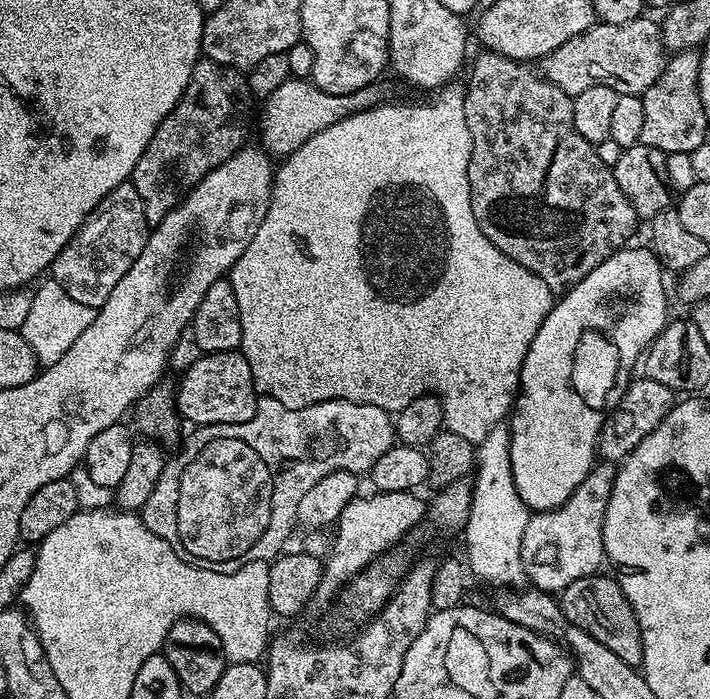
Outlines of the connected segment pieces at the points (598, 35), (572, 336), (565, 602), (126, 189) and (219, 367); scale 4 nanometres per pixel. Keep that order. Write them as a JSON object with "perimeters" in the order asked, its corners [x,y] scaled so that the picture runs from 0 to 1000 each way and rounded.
{"perimeters":[[[[907,27],[875,34],[835,33],[820,49],[803,54],[803,60],[792,60],[786,72],[763,82],[766,113],[803,139],[820,134],[820,129],[831,129],[831,123],[859,123],[876,137],[901,137],[921,123],[938,93],[931,36]]],[[[882,352],[859,369],[851,372],[844,381],[838,382],[806,413],[801,413],[772,446],[770,455],[765,458],[765,464],[758,472],[758,478],[752,481],[752,489],[746,495],[746,501],[741,506],[741,512],[735,518],[735,529],[732,531],[732,554],[730,565],[724,572],[724,582],[718,589],[718,614],[721,625],[718,627],[718,661],[721,662],[721,677],[724,678],[724,695],[730,701],[730,707],[735,712],[735,718],[751,734],[773,732],[786,724],[792,724],[792,718],[797,718],[797,712],[803,712],[803,707],[808,707],[808,701],[814,701],[814,695],[820,695],[823,685],[834,675],[837,665],[842,658],[842,631],[845,618],[851,614],[851,602],[854,599],[854,585],[858,582],[856,565],[868,555],[868,542],[873,538],[873,531],[885,532],[890,525],[897,525],[899,516],[906,511],[911,496],[918,491],[918,485],[930,476],[931,471],[941,462],[941,451],[938,452],[938,423],[935,421],[935,383],[923,361],[914,353],[890,355]]],[[[851,823],[827,824],[814,827],[814,833],[803,833],[803,838],[797,838],[793,847],[787,848],[786,863],[804,893],[842,913],[842,918],[848,918],[854,930],[865,930],[865,936],[870,936],[876,947],[900,951],[907,943],[907,931],[899,884],[887,861],[882,861],[882,850],[876,850],[870,831],[861,823]]],[[[185,260],[169,263],[118,315],[118,322],[99,340],[70,385],[72,399],[80,401],[104,426],[104,432],[115,432],[115,438],[139,442],[155,426],[155,415],[172,403],[172,392],[189,381],[194,363],[208,345],[211,323],[206,318],[206,300],[200,295],[200,283],[194,283],[194,272]]],[[[296,504],[277,508],[277,515],[259,532],[254,551],[246,551],[248,587],[270,609],[352,604],[361,591],[363,562],[352,518],[342,504]]]]}

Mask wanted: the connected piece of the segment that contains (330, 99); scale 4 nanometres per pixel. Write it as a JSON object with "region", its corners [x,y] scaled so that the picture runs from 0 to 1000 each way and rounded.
{"region":[[[408,112],[392,123],[385,134],[370,142],[369,163],[366,166],[365,162],[363,166],[369,197],[368,210],[382,225],[404,226],[442,192],[462,185],[472,175],[479,175],[500,162],[531,153],[541,140],[534,126],[531,119],[517,120],[517,123],[507,124],[490,134],[470,136],[459,134],[458,130],[435,116]]]}

